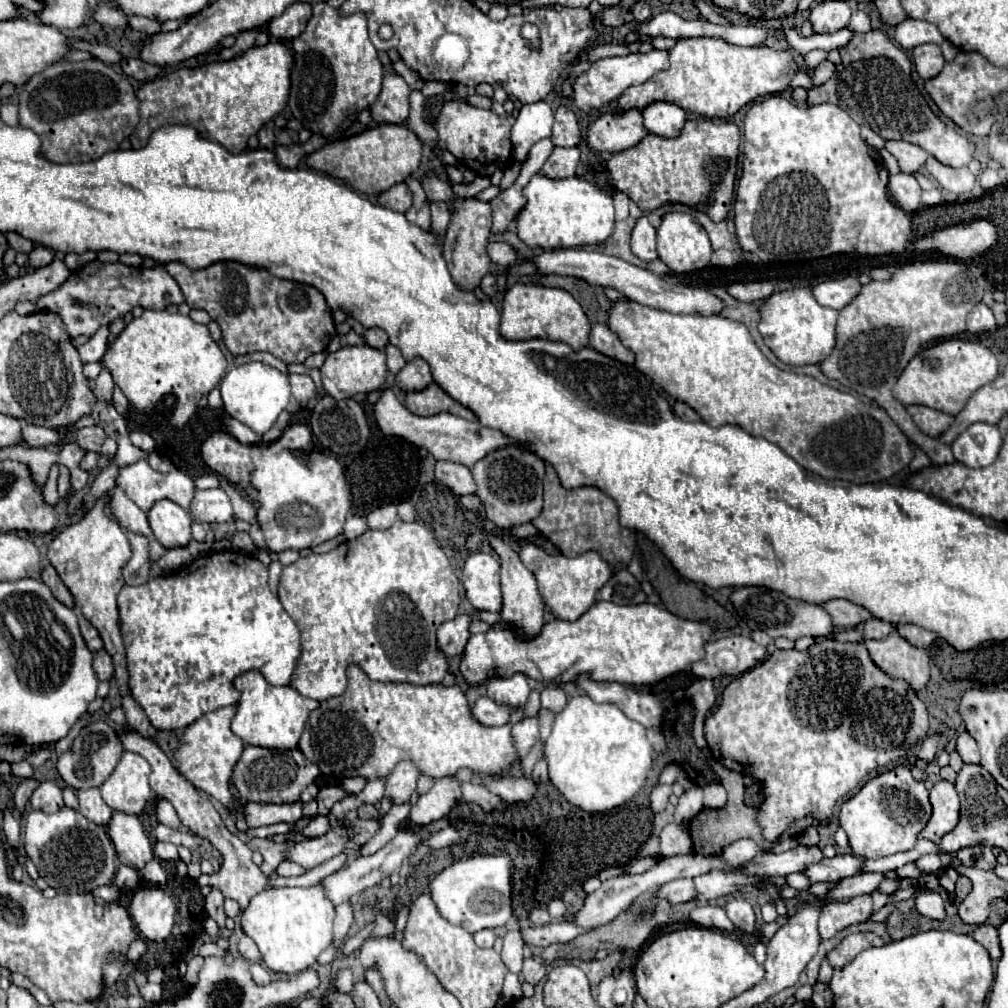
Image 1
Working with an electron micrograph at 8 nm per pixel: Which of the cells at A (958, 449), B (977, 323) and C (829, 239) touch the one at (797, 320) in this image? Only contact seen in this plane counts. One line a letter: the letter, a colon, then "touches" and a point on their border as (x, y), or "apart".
A: apart
B: apart
C: apart

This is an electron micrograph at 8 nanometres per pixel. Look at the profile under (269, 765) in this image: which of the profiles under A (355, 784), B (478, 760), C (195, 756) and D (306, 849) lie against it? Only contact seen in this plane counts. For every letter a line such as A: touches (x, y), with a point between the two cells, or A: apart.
A: apart
B: touches (309, 761)
C: touches (235, 763)
D: apart

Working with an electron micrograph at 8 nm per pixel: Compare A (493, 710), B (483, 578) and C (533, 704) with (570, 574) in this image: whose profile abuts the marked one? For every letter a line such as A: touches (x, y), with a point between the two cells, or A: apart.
A: apart
B: apart
C: apart

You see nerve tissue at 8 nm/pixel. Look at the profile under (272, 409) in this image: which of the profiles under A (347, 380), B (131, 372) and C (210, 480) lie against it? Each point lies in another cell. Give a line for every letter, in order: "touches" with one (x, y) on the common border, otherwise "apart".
A: apart
B: touches (223, 375)
C: apart

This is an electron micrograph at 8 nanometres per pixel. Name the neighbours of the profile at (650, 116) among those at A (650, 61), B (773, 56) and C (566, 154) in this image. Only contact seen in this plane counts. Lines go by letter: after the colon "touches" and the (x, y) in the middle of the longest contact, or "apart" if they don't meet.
A: apart
B: touches (670, 103)
C: apart

